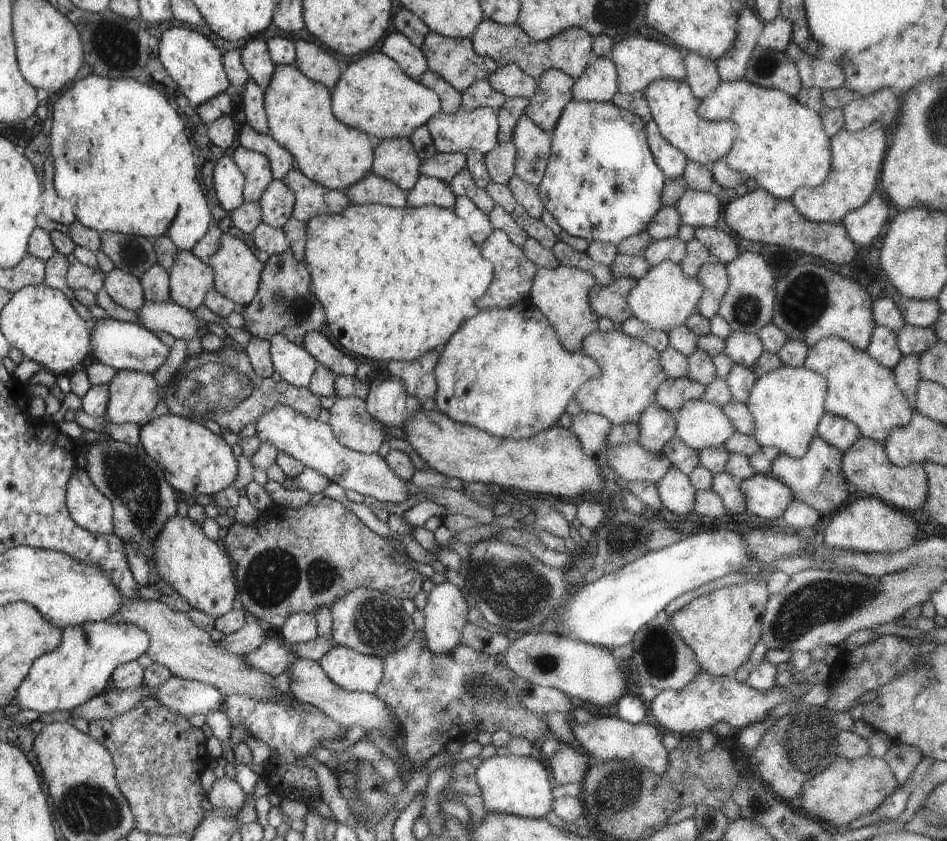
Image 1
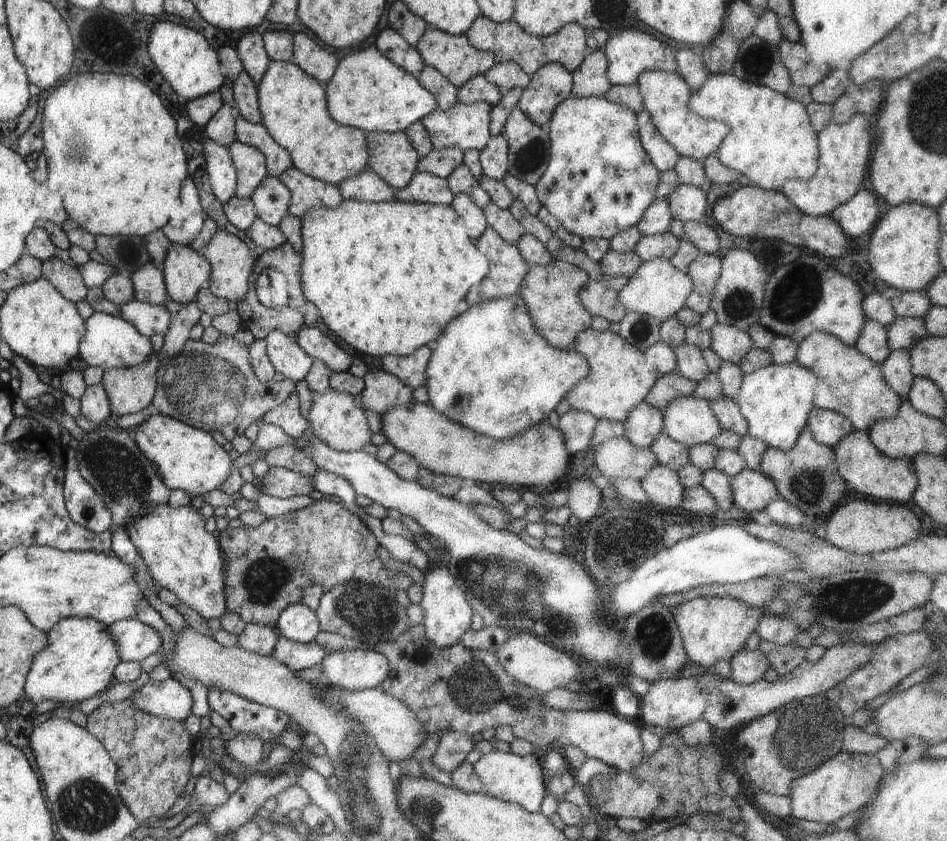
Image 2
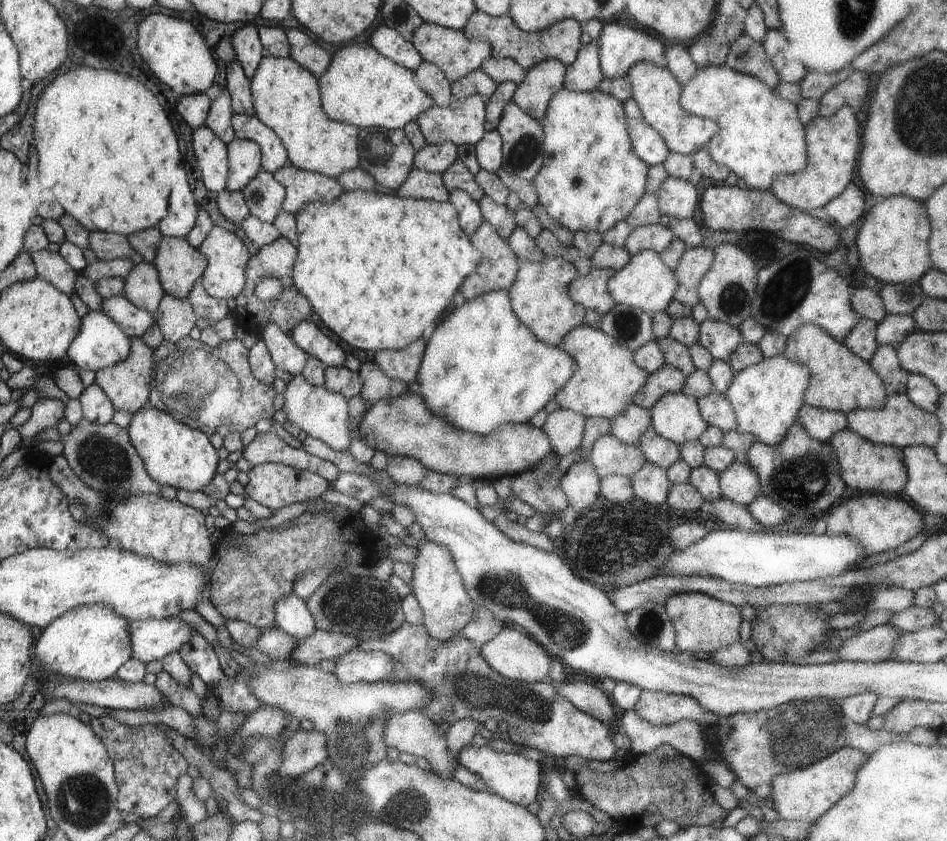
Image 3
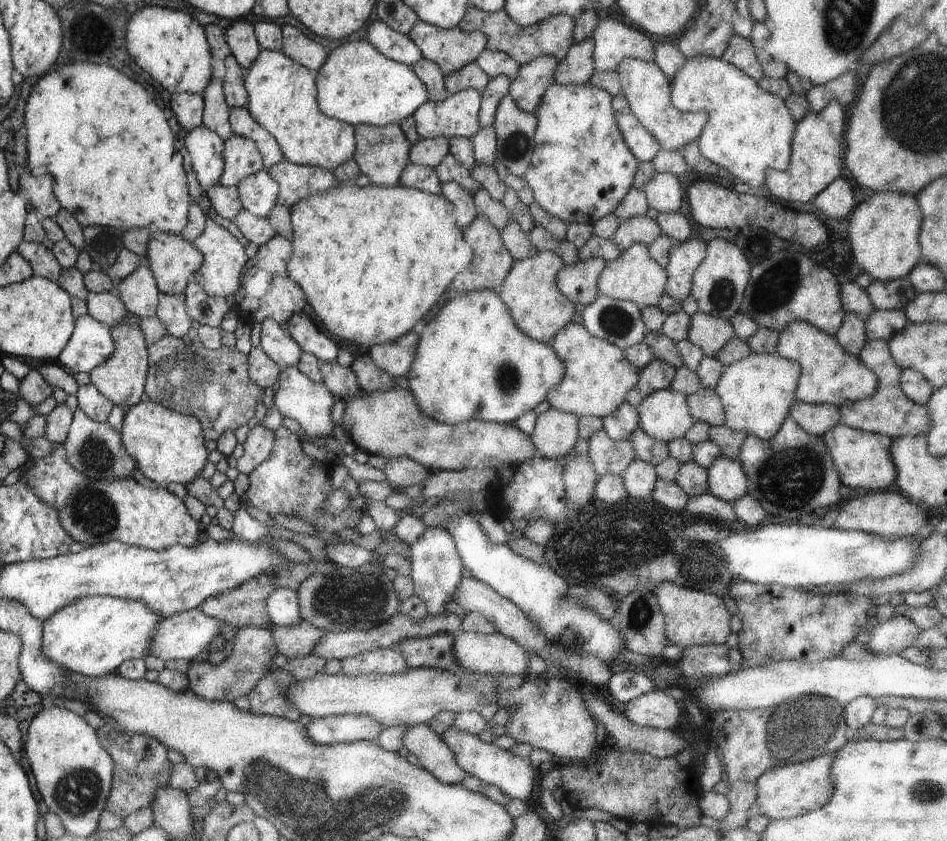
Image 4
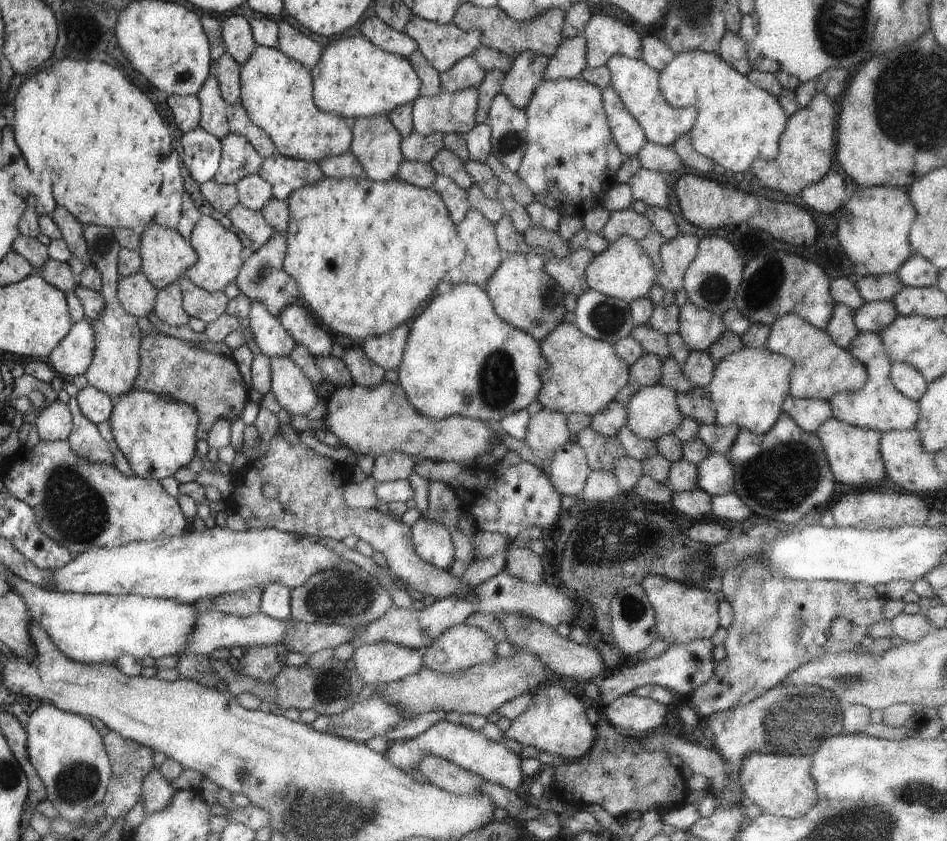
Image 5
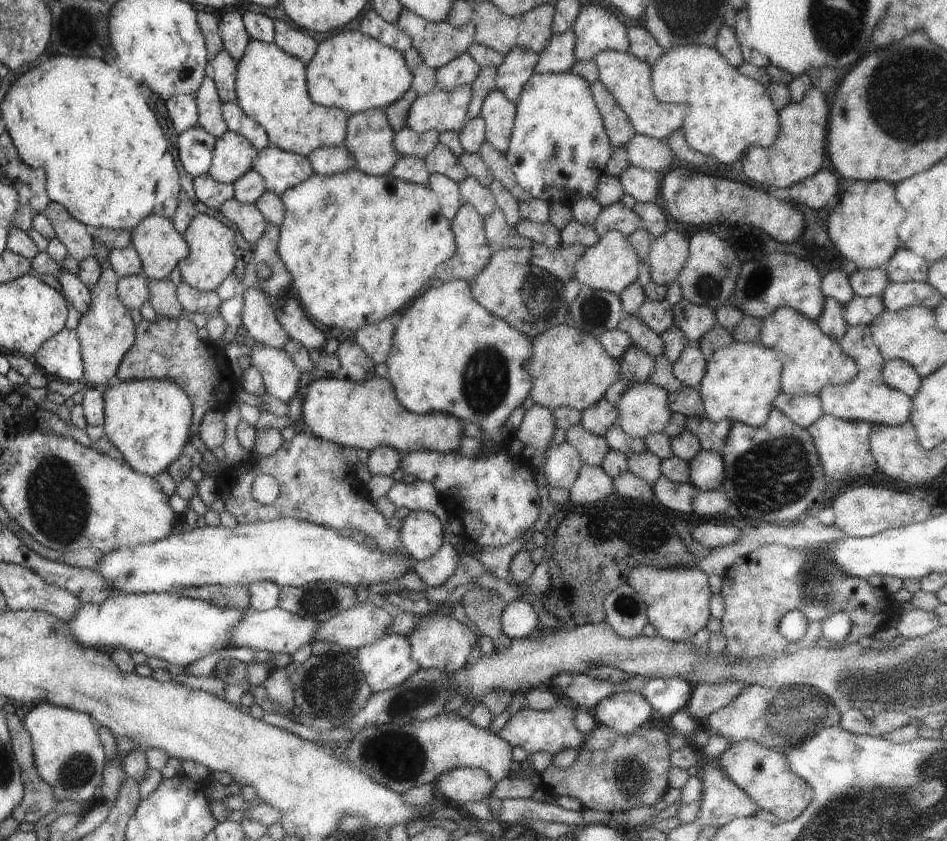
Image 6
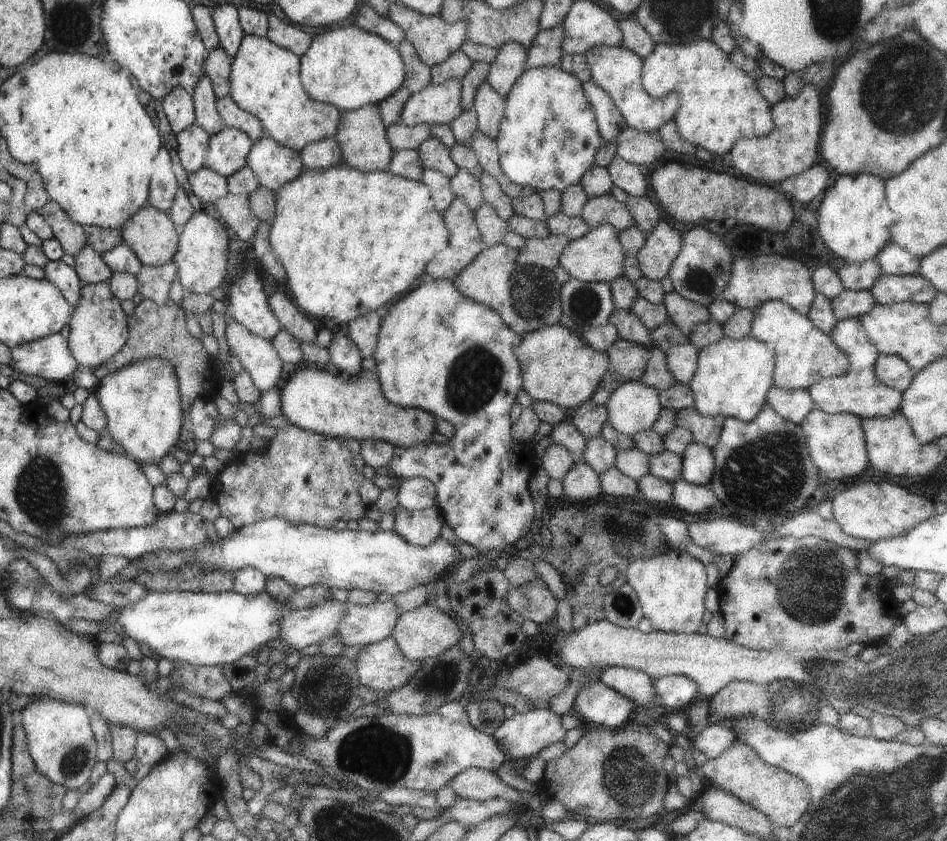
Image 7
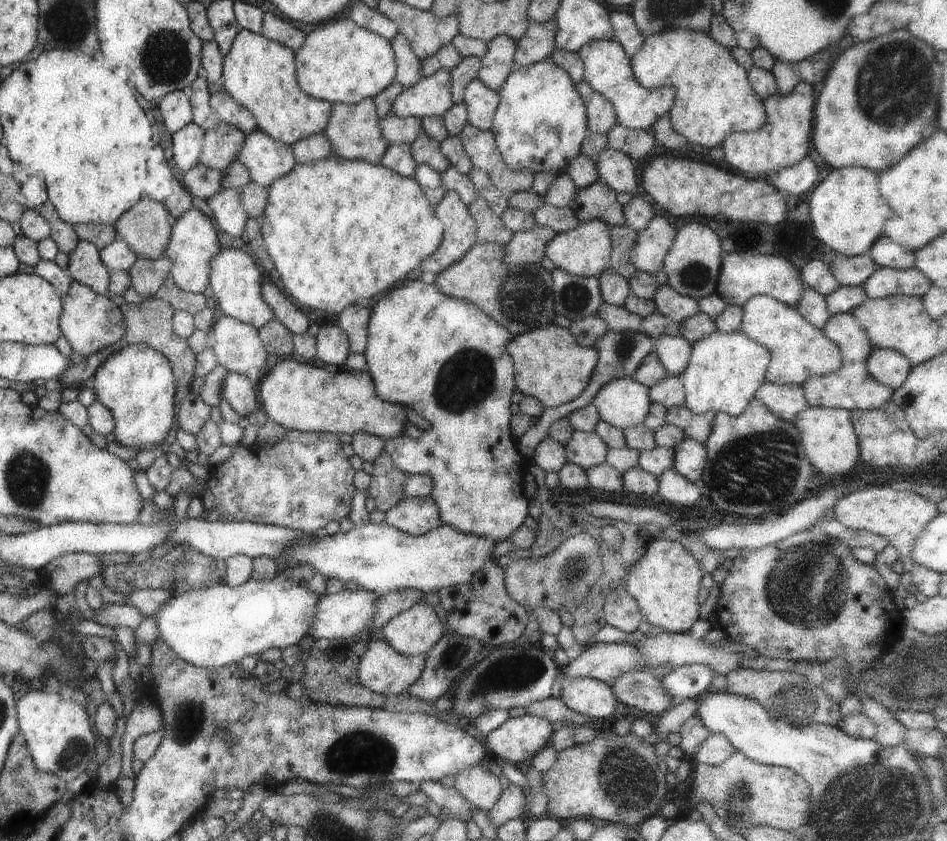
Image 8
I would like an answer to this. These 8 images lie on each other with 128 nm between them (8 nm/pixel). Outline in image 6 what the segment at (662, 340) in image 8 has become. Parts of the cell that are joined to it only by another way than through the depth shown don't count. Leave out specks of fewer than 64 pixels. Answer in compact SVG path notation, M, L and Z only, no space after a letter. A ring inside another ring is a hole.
M689 344L673 364L673 373L686 387L697 388L706 372L707 359L698 344Z

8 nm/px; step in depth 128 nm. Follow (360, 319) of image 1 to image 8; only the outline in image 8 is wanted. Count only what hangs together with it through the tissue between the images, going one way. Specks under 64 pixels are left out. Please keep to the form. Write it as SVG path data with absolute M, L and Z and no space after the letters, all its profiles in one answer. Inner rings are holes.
M330 156L312 164L298 163L294 172L278 178L268 190L269 204L260 219L263 245L286 292L299 307L308 310L340 316L358 300L374 298L398 286L412 268L418 268L424 258L441 247L445 238L445 226L436 216L437 208L430 204L420 184L384 165Z

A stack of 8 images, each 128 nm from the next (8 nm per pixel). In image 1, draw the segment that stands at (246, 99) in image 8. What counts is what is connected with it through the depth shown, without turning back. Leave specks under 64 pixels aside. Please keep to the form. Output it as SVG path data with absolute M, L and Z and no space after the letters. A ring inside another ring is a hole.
M296 65L277 66L277 71L265 89L265 106L269 118L269 136L283 148L293 154L296 168L301 170L309 180L316 182L330 190L344 191L353 187L360 180L373 172L376 139L360 129L344 125L333 115L332 90L325 85L309 80Z

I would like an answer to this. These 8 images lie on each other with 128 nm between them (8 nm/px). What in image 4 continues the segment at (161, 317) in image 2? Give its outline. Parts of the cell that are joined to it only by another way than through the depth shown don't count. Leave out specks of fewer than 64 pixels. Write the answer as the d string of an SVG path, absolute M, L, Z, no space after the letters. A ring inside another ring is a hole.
M89 292L86 296L86 306L90 316L108 324L112 329L124 322L126 316L132 316L125 303L110 293Z

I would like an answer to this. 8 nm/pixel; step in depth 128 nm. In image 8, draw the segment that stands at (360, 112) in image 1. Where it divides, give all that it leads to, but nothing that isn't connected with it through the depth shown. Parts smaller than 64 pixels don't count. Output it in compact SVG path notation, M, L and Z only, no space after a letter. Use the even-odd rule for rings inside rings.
M349 19L316 26L310 36L306 36L302 48L294 52L300 88L310 97L331 104L359 104L385 91L397 78L397 56L392 42Z

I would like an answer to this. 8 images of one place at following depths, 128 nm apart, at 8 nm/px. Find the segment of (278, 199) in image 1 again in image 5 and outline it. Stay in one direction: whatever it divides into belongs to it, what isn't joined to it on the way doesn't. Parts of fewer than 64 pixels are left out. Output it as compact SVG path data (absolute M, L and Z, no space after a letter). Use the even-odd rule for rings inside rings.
M258 173L245 176L236 184L240 202L249 209L260 211L273 198L273 185Z

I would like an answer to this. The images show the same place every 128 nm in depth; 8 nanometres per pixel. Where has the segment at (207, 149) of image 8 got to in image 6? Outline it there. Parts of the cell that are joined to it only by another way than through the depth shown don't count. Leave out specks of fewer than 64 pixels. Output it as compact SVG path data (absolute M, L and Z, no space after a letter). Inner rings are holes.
M228 130L217 138L212 167L207 174L214 177L214 180L233 183L253 168L258 151L245 136Z

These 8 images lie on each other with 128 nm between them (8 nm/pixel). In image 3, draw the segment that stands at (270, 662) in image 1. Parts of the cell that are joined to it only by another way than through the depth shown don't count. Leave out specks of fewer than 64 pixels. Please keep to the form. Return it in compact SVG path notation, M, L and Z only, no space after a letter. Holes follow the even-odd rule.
M316 629L308 638L298 640L296 648L290 654L290 660L299 665L319 665L323 660L336 660L338 656L350 652L356 646L357 638L336 632Z

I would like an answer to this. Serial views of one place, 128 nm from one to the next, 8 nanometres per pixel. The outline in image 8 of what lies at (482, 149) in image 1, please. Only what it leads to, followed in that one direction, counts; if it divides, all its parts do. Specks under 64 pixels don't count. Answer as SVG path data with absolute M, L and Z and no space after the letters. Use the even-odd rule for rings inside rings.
M440 70L405 89L396 98L392 114L400 118L443 118L455 104L452 86L453 74L449 70Z

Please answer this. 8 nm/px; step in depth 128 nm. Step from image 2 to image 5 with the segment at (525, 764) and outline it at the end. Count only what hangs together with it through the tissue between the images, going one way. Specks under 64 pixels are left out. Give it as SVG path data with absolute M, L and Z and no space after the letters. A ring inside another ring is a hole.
M440 721L425 730L421 735L403 741L387 740L387 748L382 753L387 759L396 765L396 768L408 776L418 776L419 766L425 755L432 755L439 759L449 760L460 768L477 773L489 783L500 785L515 791L522 784L522 770L520 770L520 755L516 756L512 750L508 750L502 742L488 740L482 731L471 729L466 725L455 724L449 721Z

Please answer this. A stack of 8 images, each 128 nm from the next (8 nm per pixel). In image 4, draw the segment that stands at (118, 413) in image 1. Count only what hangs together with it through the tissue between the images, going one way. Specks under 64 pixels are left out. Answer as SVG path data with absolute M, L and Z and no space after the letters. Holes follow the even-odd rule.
M126 316L124 322L114 326L114 340L117 341L114 356L89 373L91 385L114 405L125 409L145 398L145 384L149 375L149 345L138 326L138 320L136 316Z

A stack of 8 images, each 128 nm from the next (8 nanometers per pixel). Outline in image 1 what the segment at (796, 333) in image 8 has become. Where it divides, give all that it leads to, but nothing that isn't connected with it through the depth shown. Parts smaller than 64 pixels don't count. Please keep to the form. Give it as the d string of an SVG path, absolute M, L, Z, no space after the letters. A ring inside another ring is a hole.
M837 337L822 339L809 348L804 367L820 373L829 382L826 413L845 417L858 426L861 437L881 443L888 440L894 428L910 426L915 409L898 388L897 377L892 369L874 360L864 349L858 350L849 341Z

